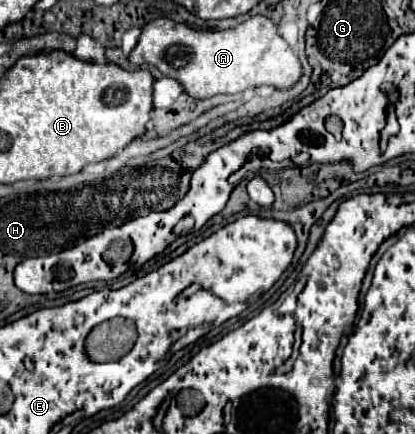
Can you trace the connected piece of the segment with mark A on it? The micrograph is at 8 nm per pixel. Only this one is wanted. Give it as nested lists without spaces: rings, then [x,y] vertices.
[[[253,16],[231,30],[193,30],[185,24],[179,24],[171,18],[155,18],[149,24],[143,26],[141,38],[133,52],[129,54],[131,64],[153,64],[159,68],[163,76],[175,78],[185,86],[185,92],[193,98],[211,98],[215,94],[239,94],[251,86],[275,86],[275,88],[291,88],[301,76],[303,68],[295,54],[295,50],[287,44],[287,40],[277,32],[277,26],[273,20],[265,16]]]

